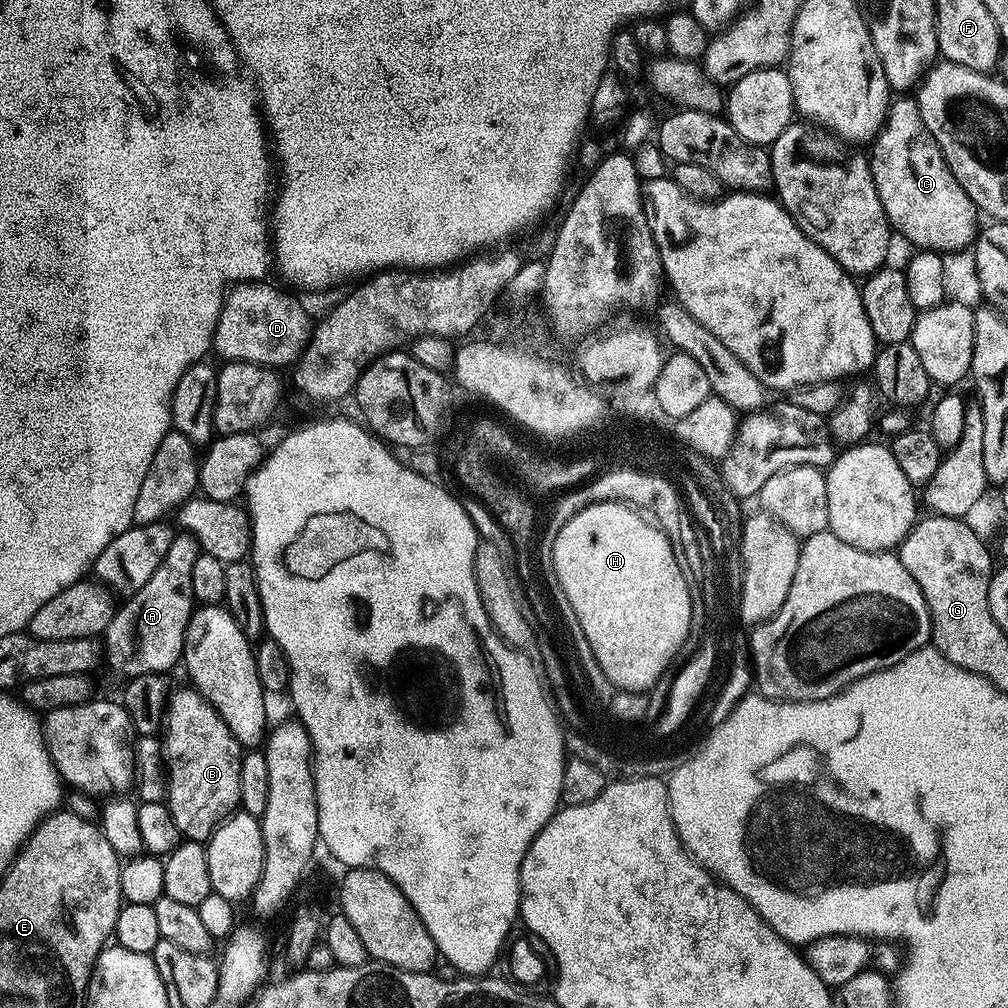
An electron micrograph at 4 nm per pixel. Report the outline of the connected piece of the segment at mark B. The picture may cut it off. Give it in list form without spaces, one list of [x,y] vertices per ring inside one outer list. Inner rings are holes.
[[[185,686],[181,692],[175,691],[167,703],[166,712],[168,712],[168,737],[162,740],[164,759],[166,761],[166,771],[168,773],[168,798],[167,805],[170,814],[173,816],[174,824],[180,831],[184,840],[195,840],[197,842],[207,842],[216,832],[219,824],[223,824],[233,812],[240,808],[240,791],[242,790],[242,749],[240,743],[230,734],[230,726],[216,712],[216,707],[211,704],[203,694],[197,692],[191,686]]]

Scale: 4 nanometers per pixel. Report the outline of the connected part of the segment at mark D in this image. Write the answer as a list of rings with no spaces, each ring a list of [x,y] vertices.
[[[241,282],[225,296],[212,339],[215,355],[220,355],[221,361],[246,360],[252,364],[292,366],[303,356],[312,338],[314,320],[290,293],[268,283]]]

